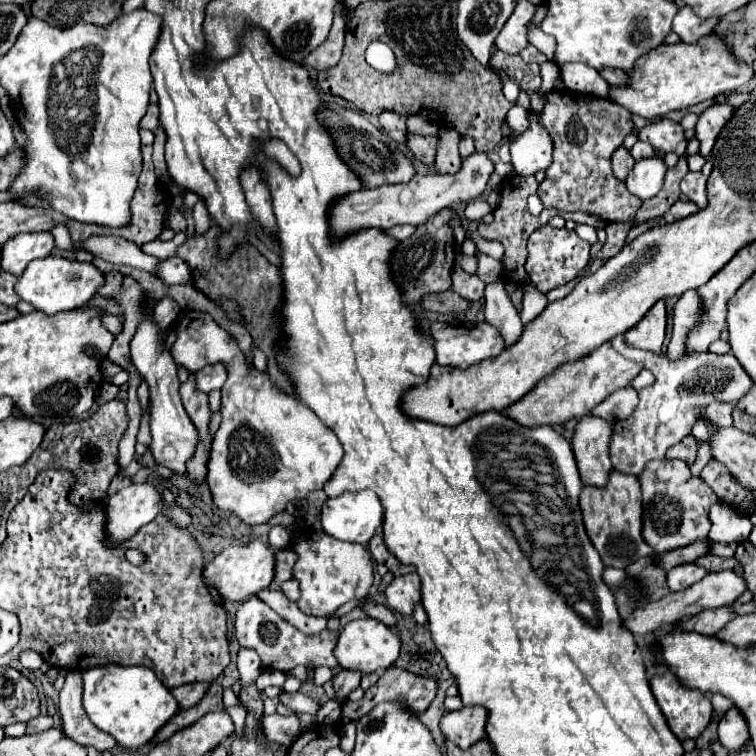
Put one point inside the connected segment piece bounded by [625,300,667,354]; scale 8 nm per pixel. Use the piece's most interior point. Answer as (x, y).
(648, 335)

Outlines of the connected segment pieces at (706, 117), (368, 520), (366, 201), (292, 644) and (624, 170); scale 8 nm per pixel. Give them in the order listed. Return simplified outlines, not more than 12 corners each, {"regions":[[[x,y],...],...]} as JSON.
{"regions":[[[715,104],[699,116],[695,136],[699,154],[711,148],[735,108]],[[371,490],[323,504],[321,524],[339,540],[367,544],[383,524]],[[473,152],[457,174],[415,174],[347,194],[331,234],[419,226],[483,194],[495,164]],[[257,596],[239,606],[235,636],[267,670],[339,668],[339,630],[307,636]],[[623,146],[613,152],[615,178],[625,182],[633,158]]]}

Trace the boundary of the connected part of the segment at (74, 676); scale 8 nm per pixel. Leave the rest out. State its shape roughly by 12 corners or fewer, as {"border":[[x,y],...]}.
{"border":[[69,672],[61,690],[63,734],[73,742],[111,750],[115,740],[87,720],[81,674]]}

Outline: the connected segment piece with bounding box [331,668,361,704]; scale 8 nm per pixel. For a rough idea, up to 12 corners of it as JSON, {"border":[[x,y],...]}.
{"border":[[339,670],[333,676],[337,702],[347,702],[361,682],[355,670]]}

